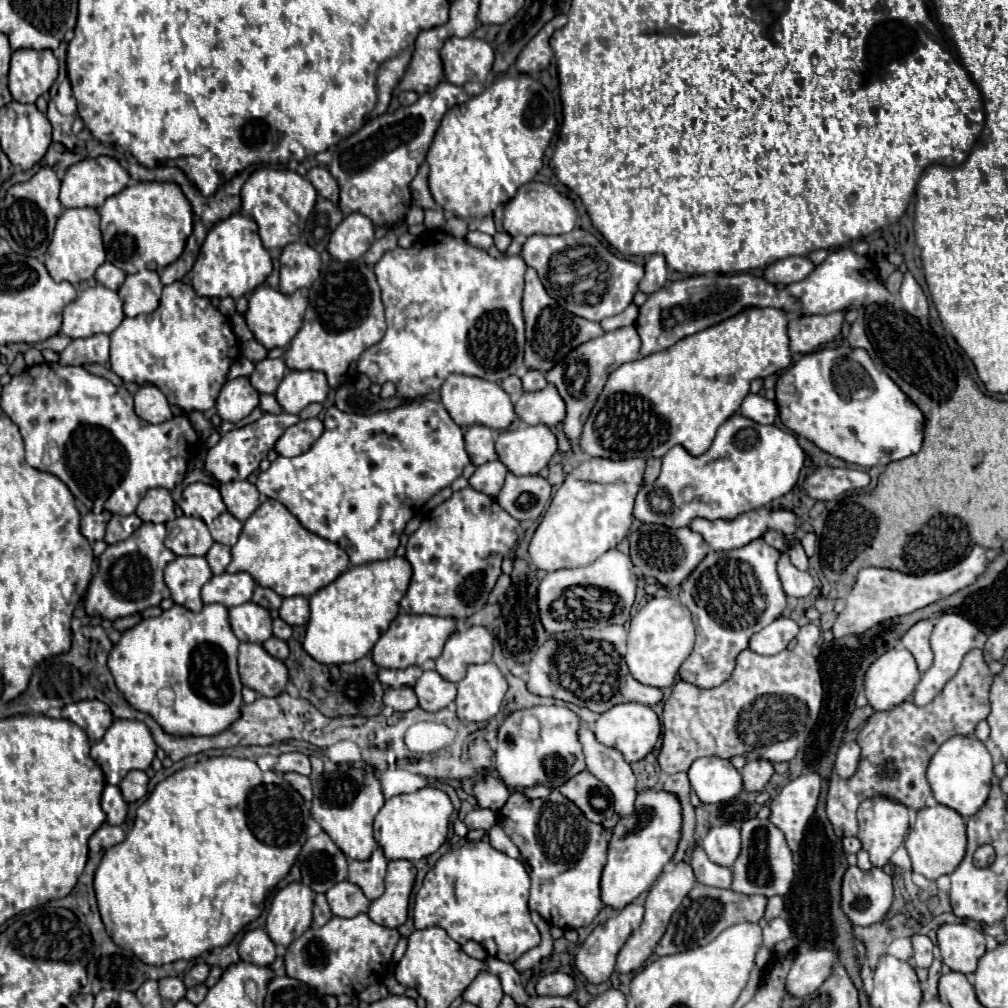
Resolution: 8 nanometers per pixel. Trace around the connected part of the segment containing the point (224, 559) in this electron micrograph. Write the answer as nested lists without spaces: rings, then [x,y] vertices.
[[[215,542],[215,544],[209,548],[209,552],[205,554],[205,558],[207,558],[213,574],[225,572],[227,564],[231,562],[231,548],[225,546],[225,544],[217,544],[217,542]]]

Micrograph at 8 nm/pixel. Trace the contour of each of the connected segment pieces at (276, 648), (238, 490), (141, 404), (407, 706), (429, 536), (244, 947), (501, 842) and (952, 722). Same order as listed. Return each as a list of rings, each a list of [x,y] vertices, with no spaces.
[[[271,636],[267,642],[263,642],[263,648],[265,648],[271,656],[275,656],[275,658],[279,658],[279,660],[285,660],[285,658],[289,656],[289,646],[287,646],[287,642],[285,642],[285,640],[279,640],[279,638],[275,638],[275,636]]]
[[[241,480],[241,482],[227,482],[221,484],[221,496],[225,500],[227,510],[241,522],[245,522],[261,504],[261,494],[255,484]]]
[[[143,386],[135,394],[135,412],[149,424],[161,424],[173,418],[171,404],[167,402],[165,394],[155,386]]]
[[[401,686],[401,688],[387,688],[383,696],[385,706],[391,706],[395,712],[407,712],[417,706],[417,696],[411,686]]]
[[[471,486],[453,492],[449,500],[439,504],[417,532],[409,536],[407,560],[413,566],[413,578],[401,608],[411,614],[453,616],[465,620],[485,606],[487,594],[493,590],[501,560],[509,554],[521,534],[521,526],[491,496]]]
[[[263,928],[251,930],[243,936],[239,944],[239,956],[243,962],[255,964],[255,966],[269,966],[275,960],[275,944],[271,942],[269,934]]]
[[[495,824],[495,826],[489,830],[489,842],[491,842],[491,846],[493,846],[493,848],[497,848],[497,850],[501,850],[501,852],[505,852],[505,854],[509,854],[511,858],[521,860],[521,862],[523,862],[523,866],[527,868],[527,872],[531,872],[531,866],[529,866],[529,864],[527,864],[527,860],[521,856],[521,852],[517,850],[517,846],[509,840],[509,836],[501,830],[501,826],[499,826],[499,824]]]
[[[971,650],[959,672],[945,684],[945,688],[927,706],[915,706],[913,702],[903,702],[887,712],[875,712],[863,728],[857,732],[857,742],[861,746],[861,758],[857,772],[843,780],[831,774],[826,798],[826,813],[839,838],[857,834],[855,812],[859,804],[871,796],[883,796],[899,802],[911,810],[921,810],[927,796],[931,794],[925,770],[931,756],[939,750],[943,742],[957,734],[973,734],[975,726],[985,720],[991,712],[989,708],[989,688],[991,672],[983,660],[983,650]]]

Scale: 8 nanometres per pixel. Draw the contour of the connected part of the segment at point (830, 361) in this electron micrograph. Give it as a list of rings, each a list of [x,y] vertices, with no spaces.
[[[827,346],[827,348],[821,348],[821,350],[815,350],[811,354],[805,354],[801,356],[791,368],[787,368],[787,372],[783,372],[779,378],[777,378],[777,386],[775,386],[775,392],[777,392],[777,406],[779,406],[779,418],[781,422],[797,436],[805,436],[807,440],[815,442],[823,452],[835,456],[835,458],[841,458],[849,464],[857,464],[857,466],[863,466],[863,468],[871,468],[871,466],[887,466],[889,462],[893,460],[903,460],[907,456],[913,456],[921,450],[921,444],[923,444],[923,424],[925,424],[925,418],[921,414],[921,410],[907,398],[907,394],[881,370],[877,370],[877,366],[873,364],[871,356],[867,354],[867,350],[863,348],[851,348],[851,346]]]

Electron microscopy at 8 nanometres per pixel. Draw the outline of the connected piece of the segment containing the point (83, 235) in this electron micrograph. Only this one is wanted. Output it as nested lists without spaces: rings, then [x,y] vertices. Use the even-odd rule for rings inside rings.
[[[69,208],[61,214],[55,226],[53,240],[45,252],[45,266],[49,274],[61,282],[67,280],[73,286],[95,276],[95,270],[105,262],[105,248],[99,230],[99,214],[95,208]]]

